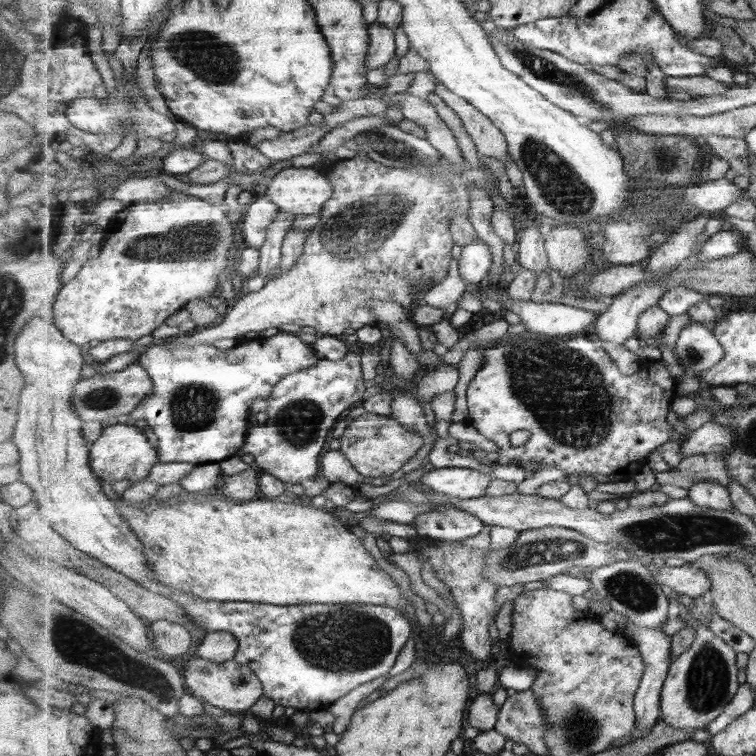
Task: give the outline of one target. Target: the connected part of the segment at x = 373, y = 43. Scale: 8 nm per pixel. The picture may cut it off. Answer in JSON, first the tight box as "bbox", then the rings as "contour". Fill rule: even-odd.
{"bbox":[367,20,395,70],"contour":[[[376,20],[370,27],[370,53],[367,54],[367,70],[387,66],[395,57],[395,36],[389,28]]]}

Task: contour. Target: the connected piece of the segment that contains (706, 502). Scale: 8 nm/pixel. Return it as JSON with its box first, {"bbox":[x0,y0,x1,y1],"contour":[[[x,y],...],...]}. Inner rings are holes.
{"bbox":[688,480,734,512],"contour":[[[700,480],[688,489],[688,496],[698,506],[713,508],[724,512],[734,508],[733,500],[730,498],[730,491],[719,482],[708,482]]]}

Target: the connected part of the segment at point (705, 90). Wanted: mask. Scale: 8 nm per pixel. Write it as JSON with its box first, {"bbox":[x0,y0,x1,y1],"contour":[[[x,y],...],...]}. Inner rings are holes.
{"bbox":[667,76,731,97],"contour":[[[709,76],[667,77],[667,92],[686,92],[692,97],[706,97],[709,95],[723,94],[731,86],[718,82]]]}

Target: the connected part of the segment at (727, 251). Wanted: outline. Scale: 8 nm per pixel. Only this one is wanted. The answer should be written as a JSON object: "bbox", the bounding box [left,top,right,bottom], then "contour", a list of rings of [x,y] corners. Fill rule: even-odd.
{"bbox":[696,228,748,262],"contour":[[[732,228],[727,231],[717,231],[711,235],[696,258],[702,262],[708,262],[709,260],[734,256],[746,248],[748,247],[745,238],[741,236],[739,231]]]}

